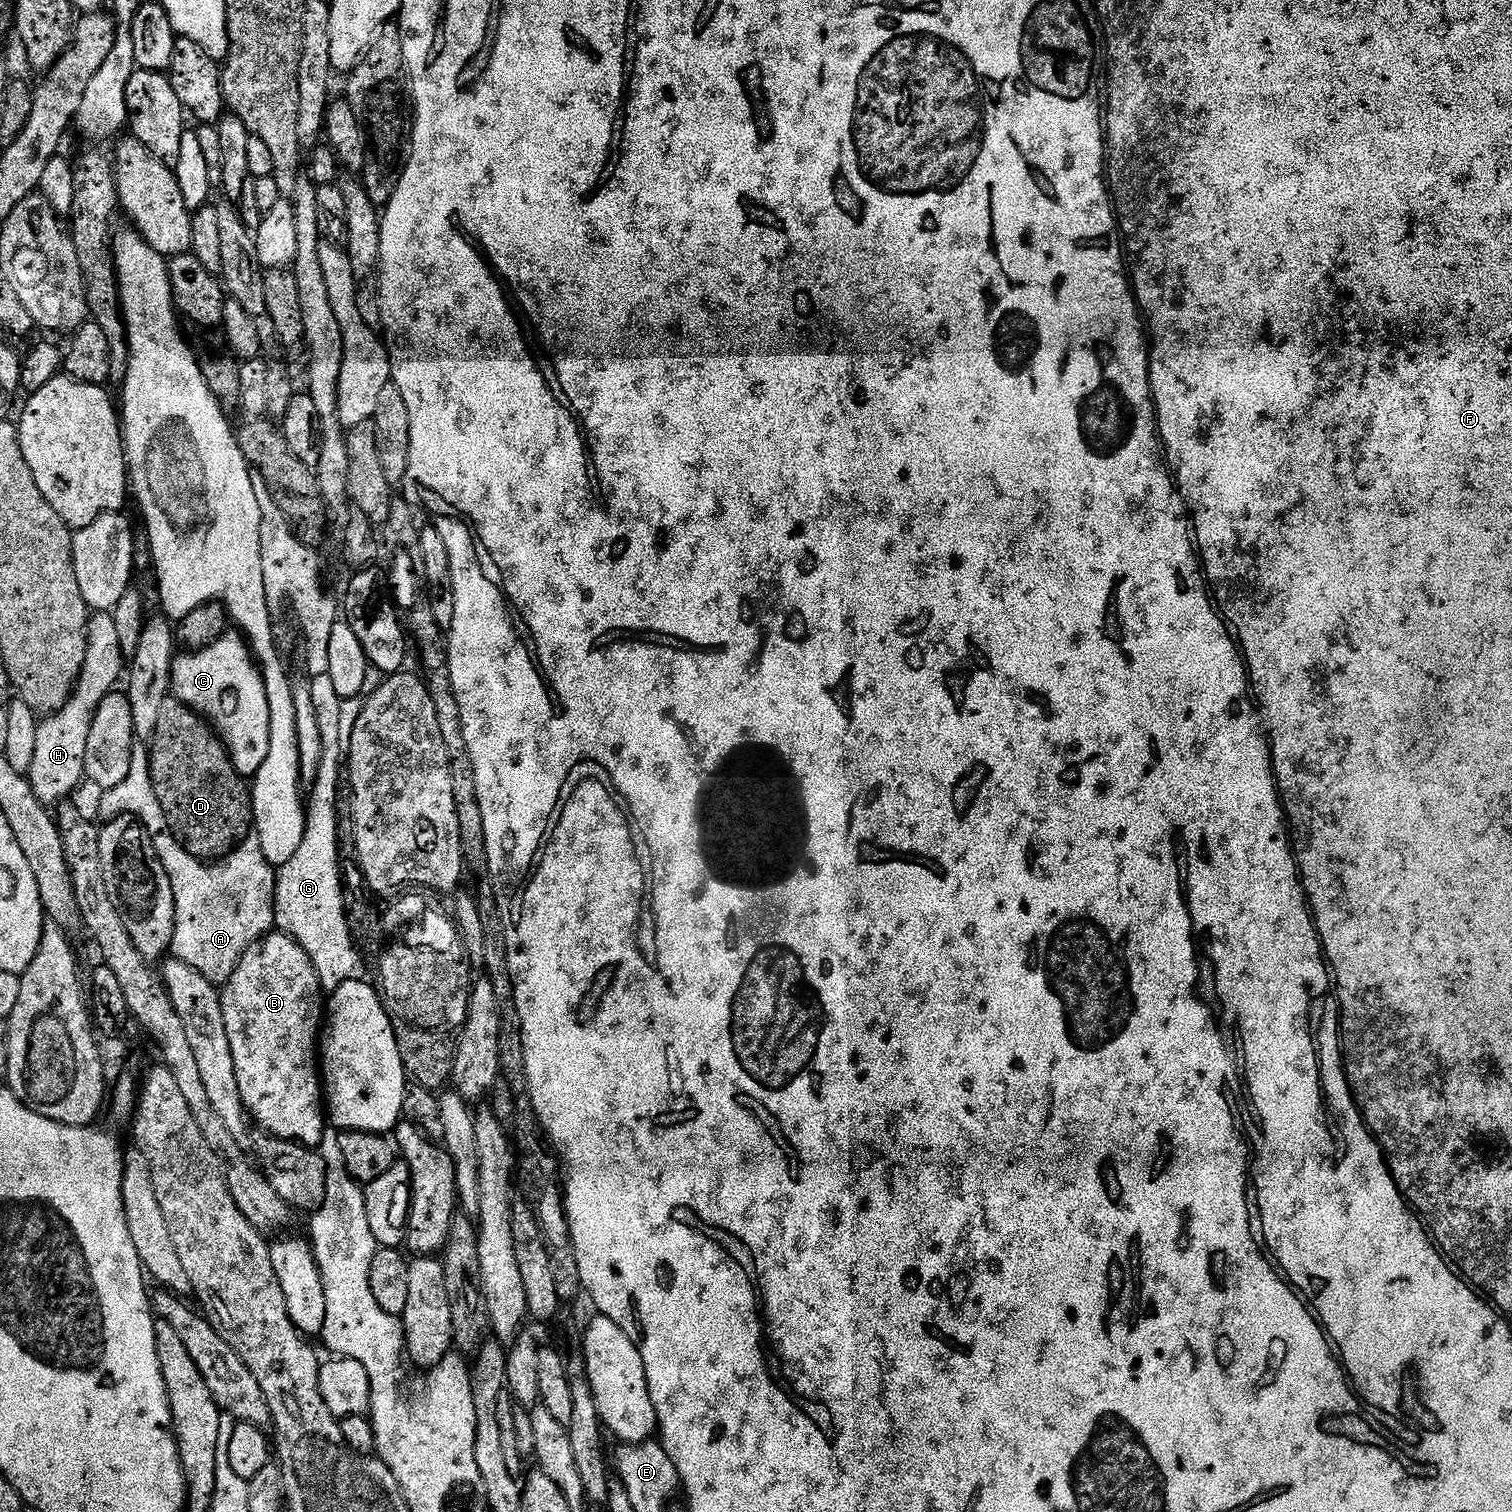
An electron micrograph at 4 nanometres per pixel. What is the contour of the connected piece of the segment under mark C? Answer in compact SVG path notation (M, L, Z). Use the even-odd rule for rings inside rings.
M228 630L202 649L181 651L172 661L171 695L212 725L240 776L255 777L270 752L270 702L266 702L264 675L239 631Z

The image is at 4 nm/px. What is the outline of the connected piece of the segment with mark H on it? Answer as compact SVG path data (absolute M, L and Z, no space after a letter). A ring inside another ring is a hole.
M111 612L95 613L88 621L88 645L86 646L86 662L82 662L82 674L66 701L55 714L43 717L38 723L38 738L34 745L34 757L30 764L27 778L34 794L45 804L55 806L65 799L67 792L72 792L85 779L84 763L86 762L86 742L90 738L90 726L94 722L94 714L102 702L121 683L122 673L126 668L126 657L122 652L114 626Z

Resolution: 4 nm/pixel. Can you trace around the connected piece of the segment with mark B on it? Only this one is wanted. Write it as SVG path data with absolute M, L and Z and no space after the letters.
M269 932L242 954L229 980L222 985L220 1001L222 1018L226 1018L226 1034L230 1038L230 1054L234 1054L234 1074L238 1074L238 1090L242 1090L248 1116L255 1123L257 1120L269 1136L294 1140L305 1146L319 1145L326 1131L322 1072L318 1067L318 1037L326 1016L326 996L306 950L284 932Z

